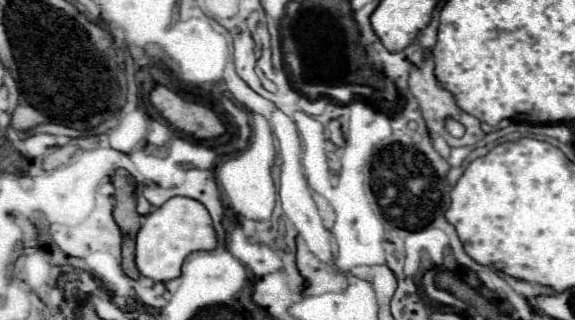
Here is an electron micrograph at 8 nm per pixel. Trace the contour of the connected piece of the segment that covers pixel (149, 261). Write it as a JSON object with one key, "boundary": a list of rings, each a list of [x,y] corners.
{"boundary":[[[174,196],[146,216],[136,236],[136,266],[140,274],[154,282],[168,282],[180,276],[182,262],[188,254],[196,250],[214,250],[216,244],[216,232],[206,206],[194,198]]]}

